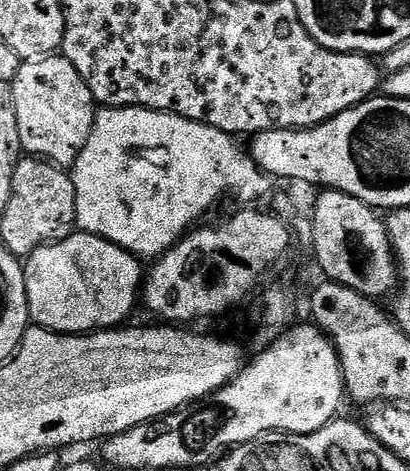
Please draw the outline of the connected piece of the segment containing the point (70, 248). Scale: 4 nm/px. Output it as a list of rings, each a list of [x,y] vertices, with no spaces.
[[[83,232],[74,233],[66,240],[52,242],[49,246],[38,248],[23,263],[24,283],[26,284],[26,296],[28,297],[28,317],[35,325],[41,326],[43,330],[55,330],[58,334],[86,334],[123,327],[129,321],[127,318],[131,316],[136,302],[138,306],[138,299],[141,297],[142,287],[146,281],[145,267],[142,268],[140,266],[143,266],[141,259],[137,258],[135,254],[131,254],[130,251],[123,250],[118,244],[114,244],[102,236],[94,236]]]

